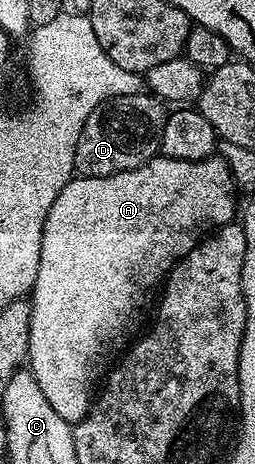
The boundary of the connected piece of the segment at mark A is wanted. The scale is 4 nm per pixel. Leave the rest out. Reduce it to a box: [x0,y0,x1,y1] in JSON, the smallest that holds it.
[27,154,237,426]

